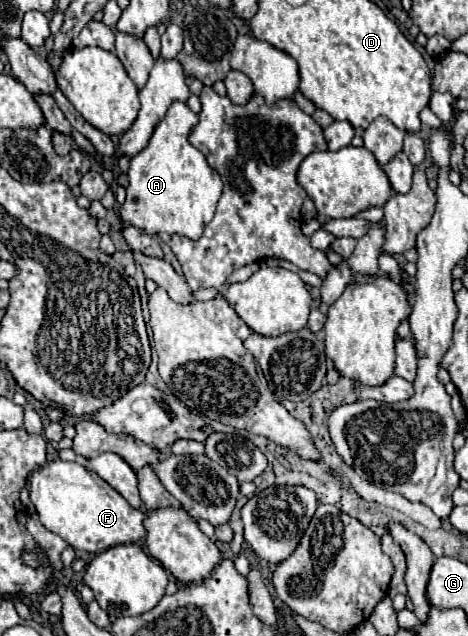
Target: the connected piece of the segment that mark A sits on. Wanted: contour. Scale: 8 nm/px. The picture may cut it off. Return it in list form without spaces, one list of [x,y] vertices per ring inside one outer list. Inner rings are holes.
[[[173,102],[165,118],[155,128],[149,144],[131,160],[127,170],[127,200],[119,214],[123,222],[143,230],[149,236],[185,236],[199,240],[205,224],[215,214],[217,200],[223,192],[221,176],[209,166],[205,154],[189,144],[187,134],[197,124],[197,114],[183,102]]]

